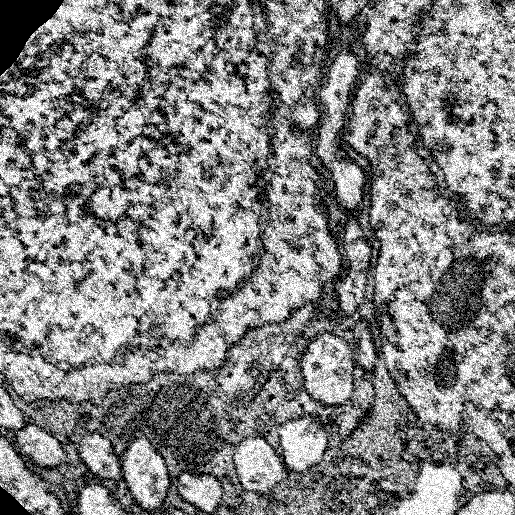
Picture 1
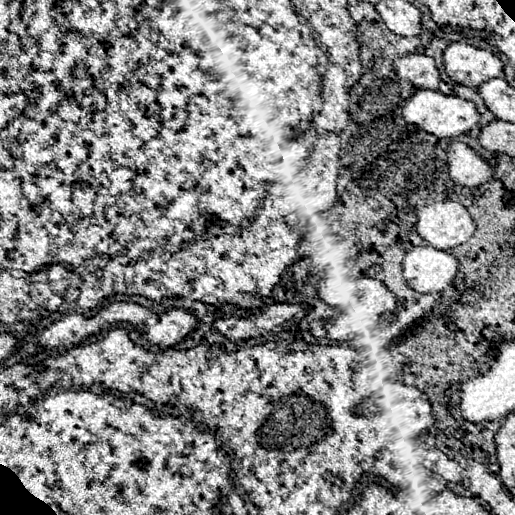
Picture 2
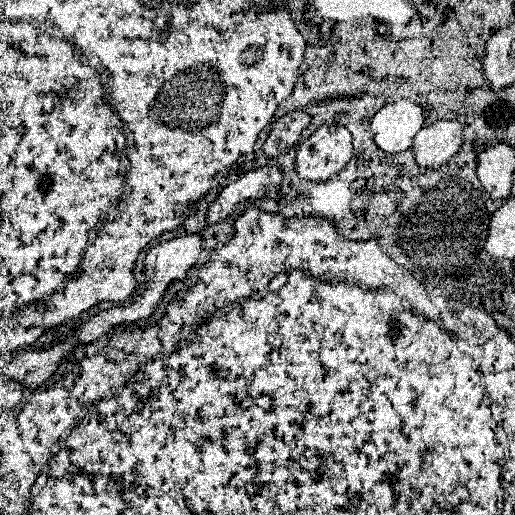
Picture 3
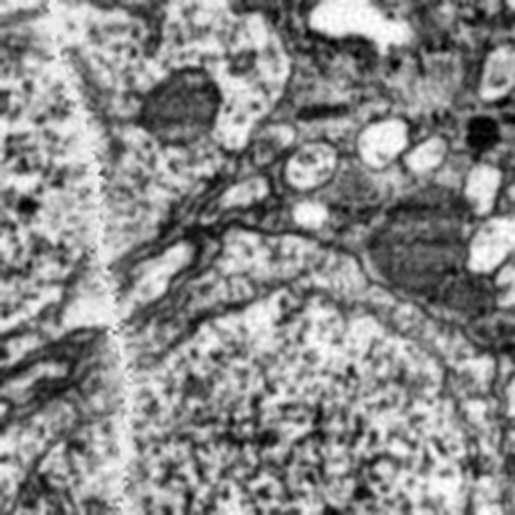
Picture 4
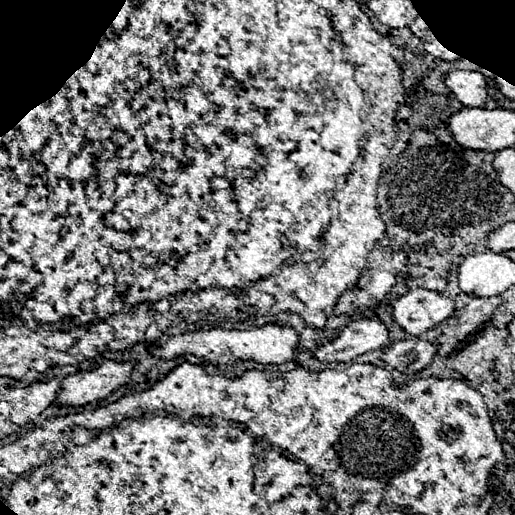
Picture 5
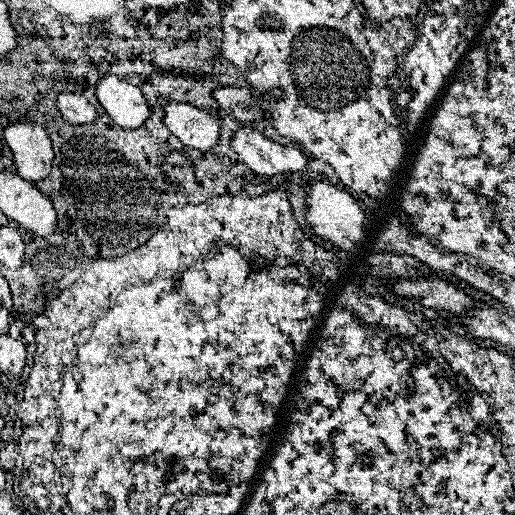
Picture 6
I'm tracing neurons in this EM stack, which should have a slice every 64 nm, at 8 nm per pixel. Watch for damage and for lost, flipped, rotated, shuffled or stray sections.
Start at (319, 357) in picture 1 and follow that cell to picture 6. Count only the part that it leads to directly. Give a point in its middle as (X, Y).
(195, 129)

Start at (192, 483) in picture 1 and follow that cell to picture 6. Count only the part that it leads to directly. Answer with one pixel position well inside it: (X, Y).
(29, 143)

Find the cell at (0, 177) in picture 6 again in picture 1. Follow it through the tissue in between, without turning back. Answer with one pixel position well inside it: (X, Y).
(144, 469)

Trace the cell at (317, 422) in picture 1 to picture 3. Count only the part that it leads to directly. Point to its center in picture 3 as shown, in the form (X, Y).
(394, 126)

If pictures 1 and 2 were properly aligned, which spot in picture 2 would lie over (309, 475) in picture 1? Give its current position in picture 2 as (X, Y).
(454, 274)

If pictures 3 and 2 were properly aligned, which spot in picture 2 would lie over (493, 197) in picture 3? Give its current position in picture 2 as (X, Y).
(452, 149)

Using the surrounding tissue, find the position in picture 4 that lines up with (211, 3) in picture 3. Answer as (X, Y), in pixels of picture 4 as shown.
(197, 14)

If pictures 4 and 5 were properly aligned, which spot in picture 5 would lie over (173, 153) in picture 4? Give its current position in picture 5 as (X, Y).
(332, 424)

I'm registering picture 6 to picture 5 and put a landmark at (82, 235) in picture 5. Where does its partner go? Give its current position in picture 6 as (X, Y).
(355, 411)

